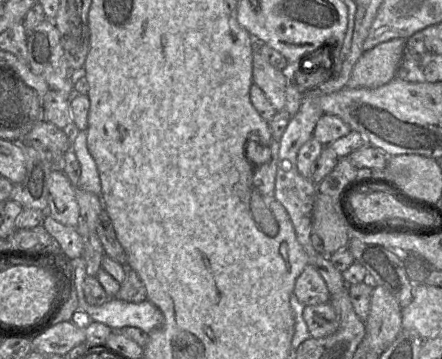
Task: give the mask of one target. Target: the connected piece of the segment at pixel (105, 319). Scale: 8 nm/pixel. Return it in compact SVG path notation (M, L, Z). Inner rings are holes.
M78 297L80 317L93 320L120 331L124 327L137 327L146 333L162 325L164 315L148 299L141 302L128 302L112 297L102 305L90 305L84 297Z

